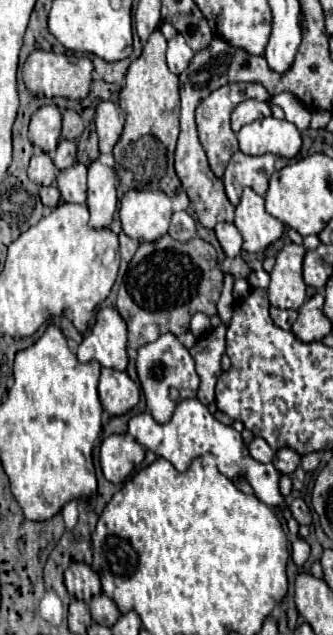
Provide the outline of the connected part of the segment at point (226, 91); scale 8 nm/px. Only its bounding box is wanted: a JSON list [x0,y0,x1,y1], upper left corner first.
[197,83,269,177]

